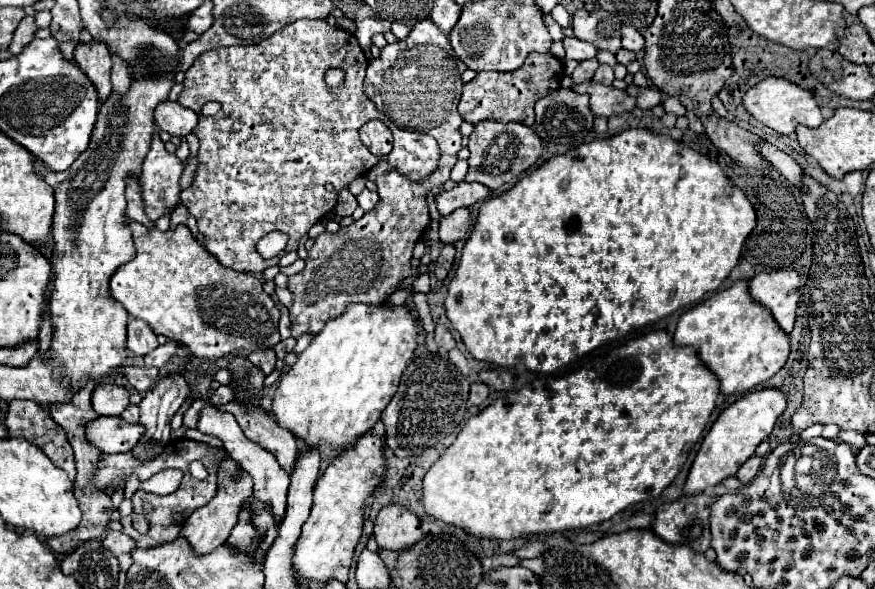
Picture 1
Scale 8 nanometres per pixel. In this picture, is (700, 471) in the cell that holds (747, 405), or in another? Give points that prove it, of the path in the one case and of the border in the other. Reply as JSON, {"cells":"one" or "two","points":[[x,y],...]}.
{"cells":"one","points":[[727,440],[717,450]]}

